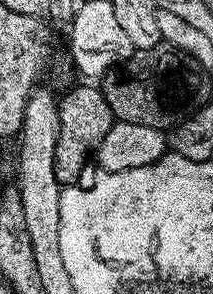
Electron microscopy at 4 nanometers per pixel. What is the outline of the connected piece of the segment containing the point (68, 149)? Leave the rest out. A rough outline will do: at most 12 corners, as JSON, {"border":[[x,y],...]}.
{"border":[[96,85],[60,95],[54,174],[73,184],[113,127]]}

